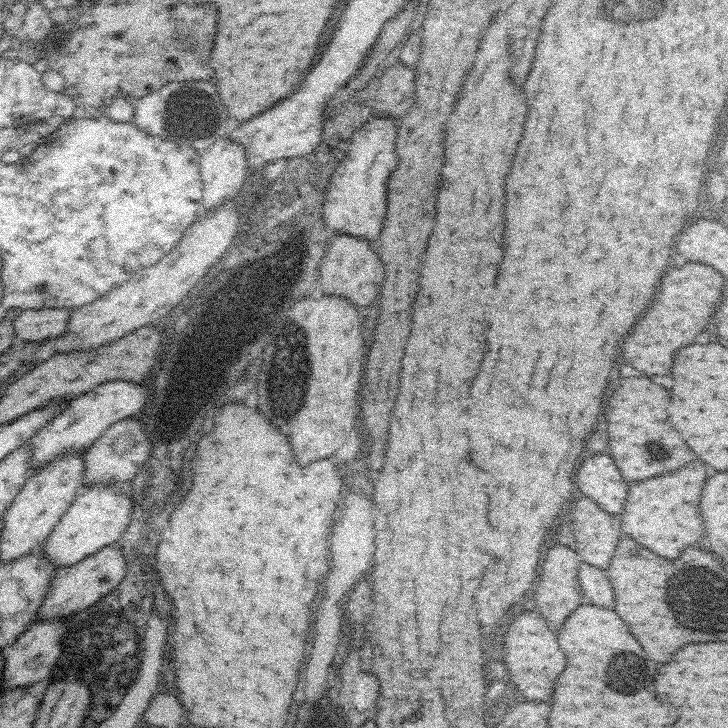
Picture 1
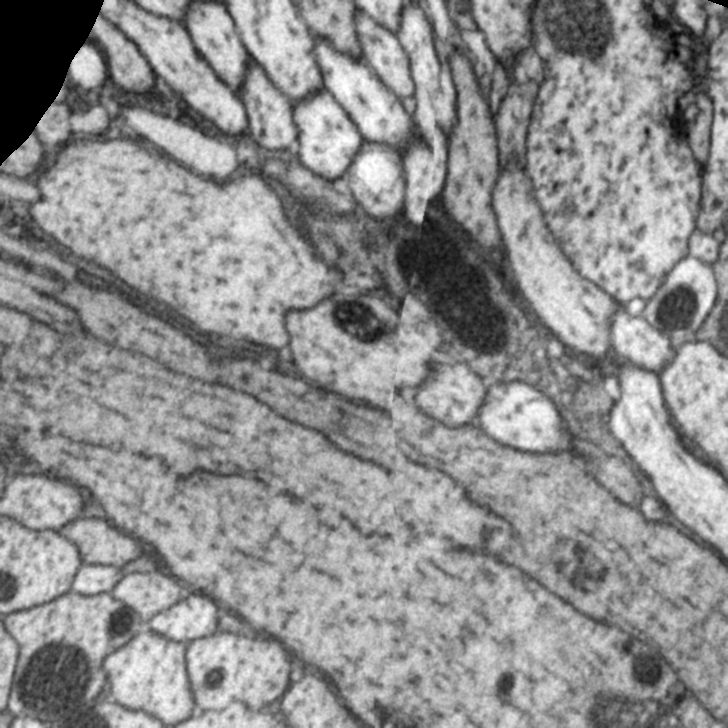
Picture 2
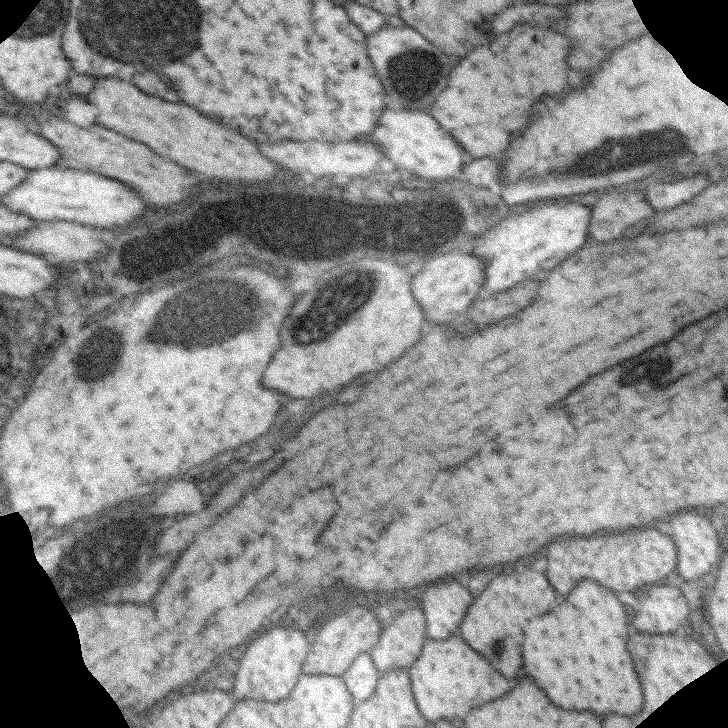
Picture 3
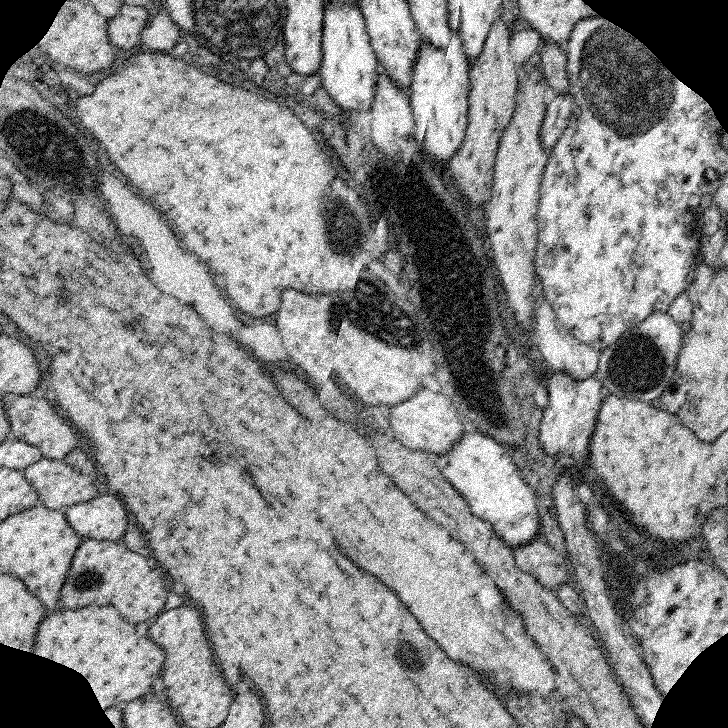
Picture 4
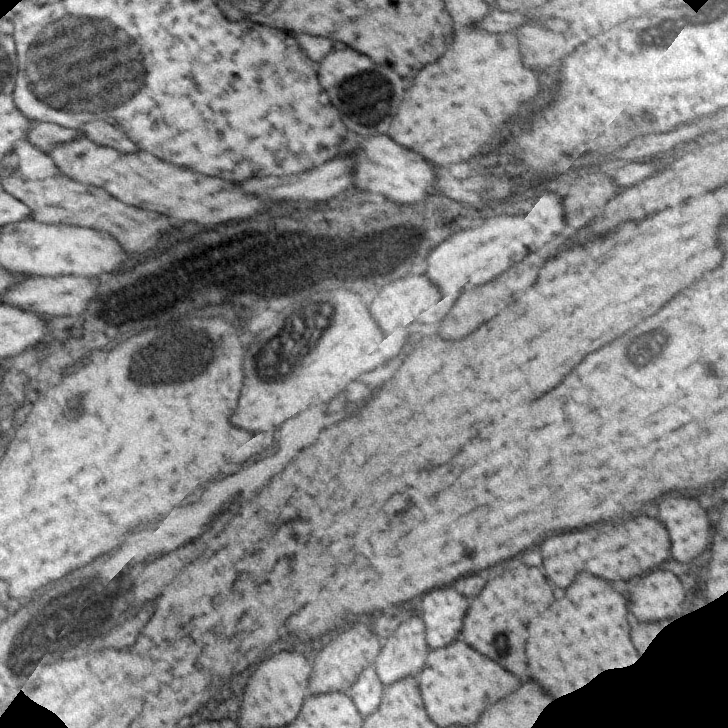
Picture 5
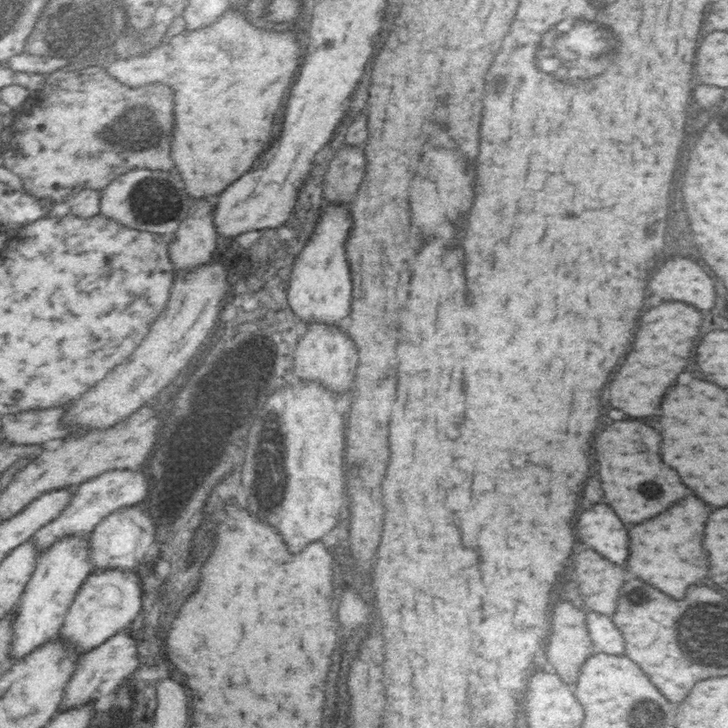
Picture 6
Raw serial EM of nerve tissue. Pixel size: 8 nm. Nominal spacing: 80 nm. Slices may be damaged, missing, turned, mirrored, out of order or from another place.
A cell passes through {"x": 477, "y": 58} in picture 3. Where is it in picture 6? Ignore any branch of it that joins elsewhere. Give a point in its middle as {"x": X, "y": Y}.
{"x": 228, "y": 80}

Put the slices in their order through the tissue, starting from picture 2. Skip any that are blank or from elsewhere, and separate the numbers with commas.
2, 6, 1, 4, 5, 3

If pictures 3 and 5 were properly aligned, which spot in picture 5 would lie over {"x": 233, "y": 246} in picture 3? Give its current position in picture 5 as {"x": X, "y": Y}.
{"x": 197, "y": 285}

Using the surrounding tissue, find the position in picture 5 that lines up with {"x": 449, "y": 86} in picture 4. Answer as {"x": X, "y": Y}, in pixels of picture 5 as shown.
{"x": 68, "y": 242}

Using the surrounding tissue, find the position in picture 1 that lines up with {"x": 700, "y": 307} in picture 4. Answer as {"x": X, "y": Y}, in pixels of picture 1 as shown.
{"x": 103, "y": 99}

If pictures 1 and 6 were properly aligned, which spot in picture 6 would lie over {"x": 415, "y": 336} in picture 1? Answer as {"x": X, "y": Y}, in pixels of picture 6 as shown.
{"x": 396, "y": 402}

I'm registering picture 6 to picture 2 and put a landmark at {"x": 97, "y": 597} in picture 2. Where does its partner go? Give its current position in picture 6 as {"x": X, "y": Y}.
{"x": 624, "y": 627}

